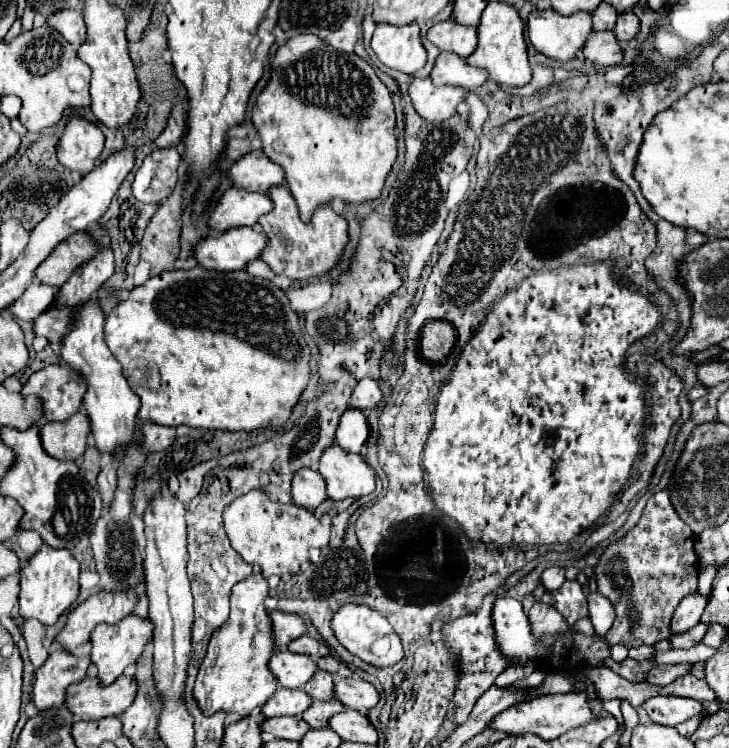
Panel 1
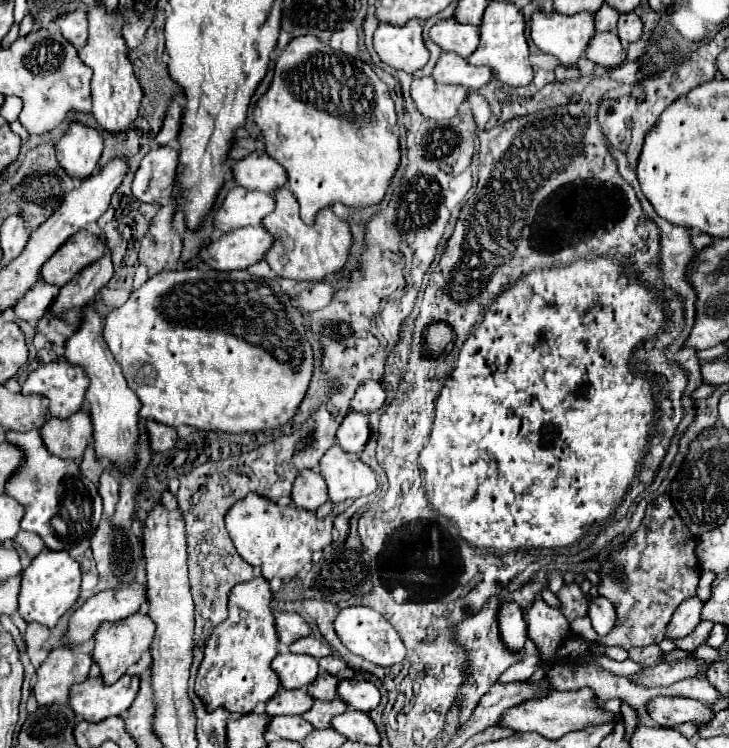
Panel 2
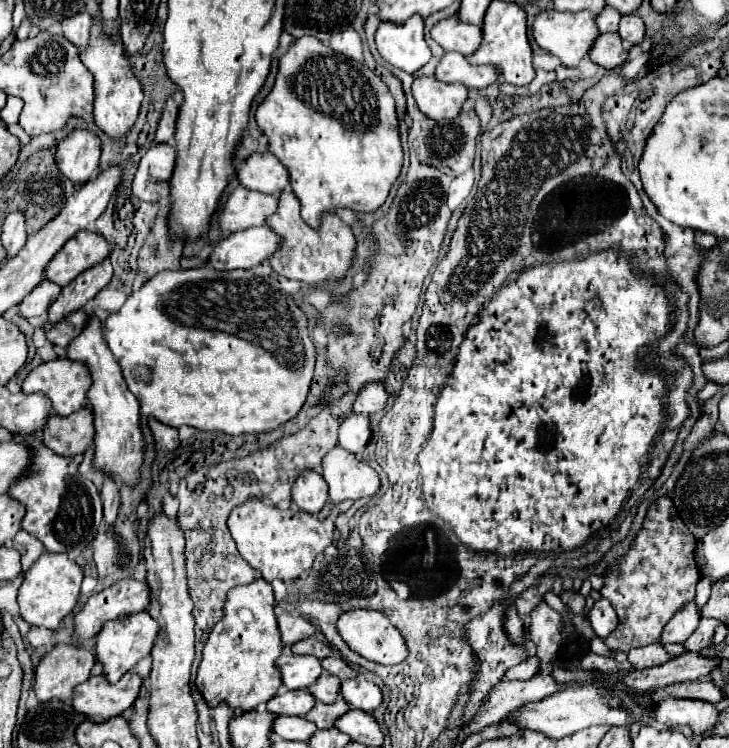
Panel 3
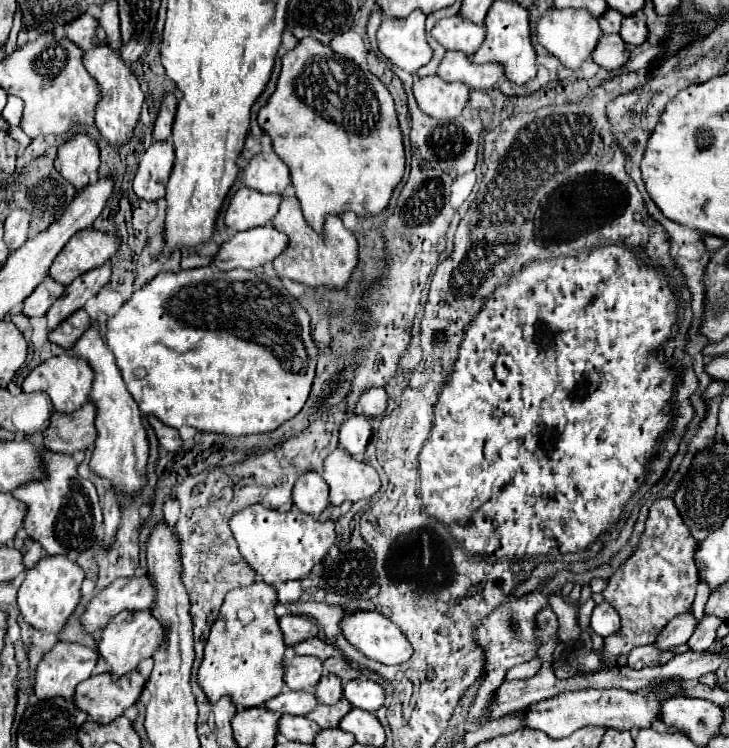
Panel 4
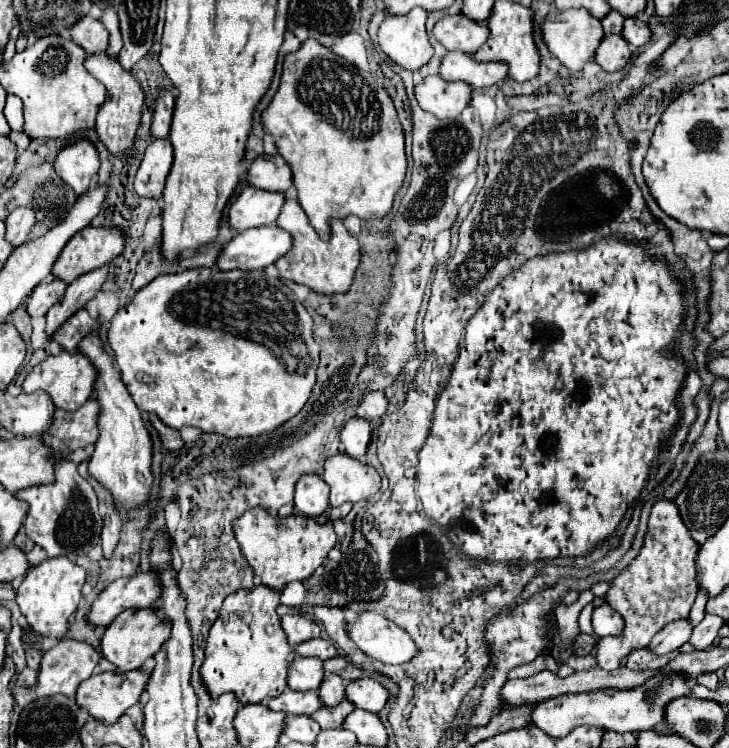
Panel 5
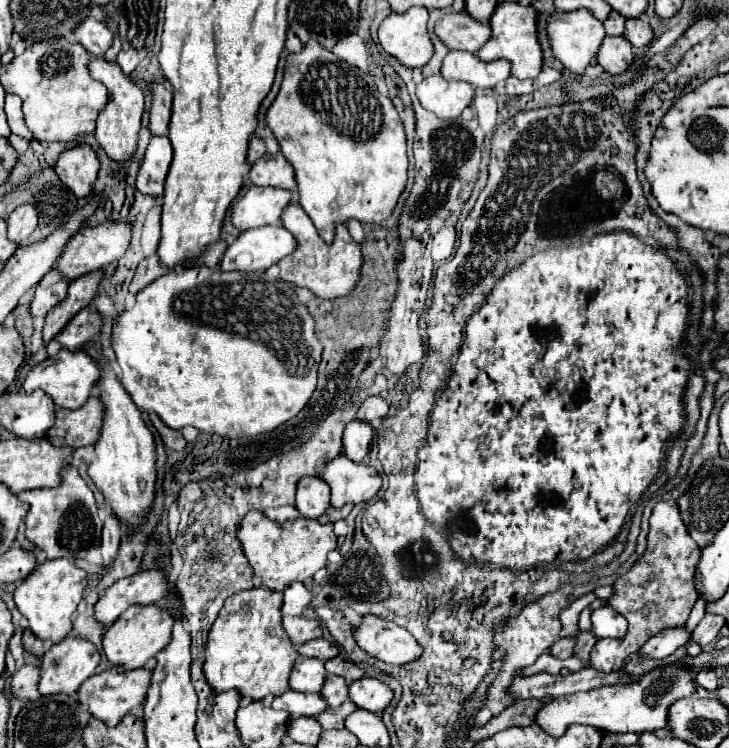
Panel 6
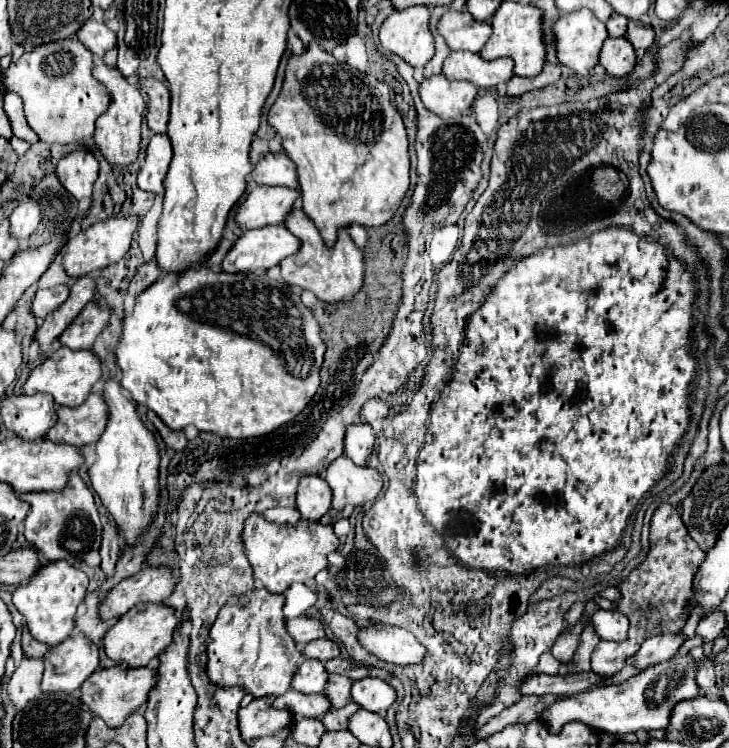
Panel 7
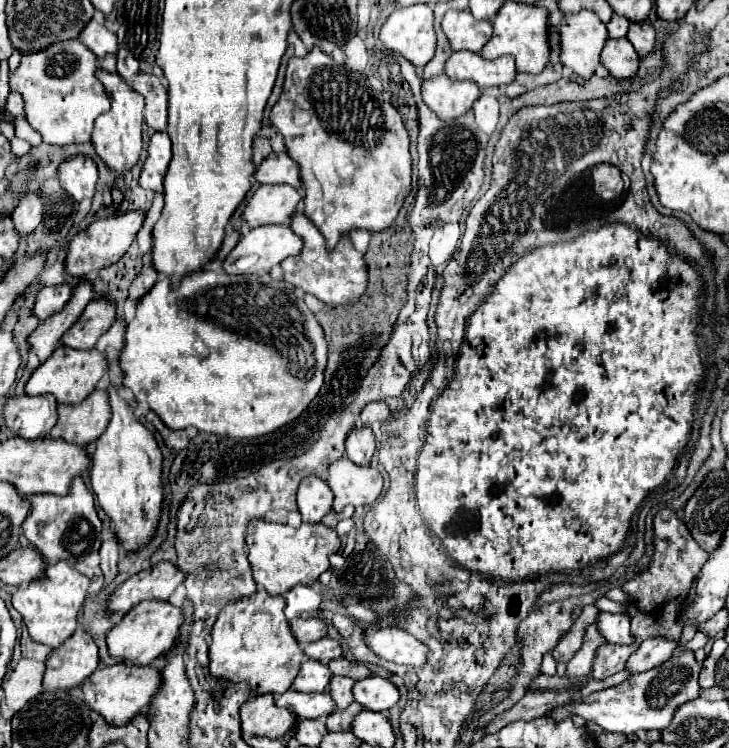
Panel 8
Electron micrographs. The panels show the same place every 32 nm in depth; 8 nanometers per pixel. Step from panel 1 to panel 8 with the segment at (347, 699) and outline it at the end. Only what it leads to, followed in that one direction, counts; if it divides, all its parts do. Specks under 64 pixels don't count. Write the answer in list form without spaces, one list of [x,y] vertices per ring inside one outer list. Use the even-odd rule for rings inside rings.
[[[380,676],[358,680],[352,688],[352,694],[358,704],[362,704],[366,710],[372,710],[372,712],[390,710],[392,706],[398,704],[398,698],[400,698],[398,688],[390,680],[384,680]]]

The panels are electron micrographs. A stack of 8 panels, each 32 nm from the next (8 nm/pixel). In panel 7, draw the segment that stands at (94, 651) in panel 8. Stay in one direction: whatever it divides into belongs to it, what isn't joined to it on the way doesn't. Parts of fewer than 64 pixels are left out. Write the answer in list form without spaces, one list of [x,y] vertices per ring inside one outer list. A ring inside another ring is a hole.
[[[74,632],[44,656],[42,692],[72,694],[98,668],[98,648],[84,634]]]

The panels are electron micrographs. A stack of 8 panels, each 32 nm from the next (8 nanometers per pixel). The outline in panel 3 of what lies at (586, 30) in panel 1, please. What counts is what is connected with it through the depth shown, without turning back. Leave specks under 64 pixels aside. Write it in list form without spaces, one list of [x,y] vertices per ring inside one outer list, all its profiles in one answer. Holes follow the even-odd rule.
[[[544,10],[532,22],[532,38],[536,40],[536,44],[542,50],[558,56],[560,62],[568,68],[578,66],[578,62],[588,54],[596,36],[598,36],[596,22],[594,22],[594,16],[588,10],[580,10],[580,12],[574,12],[574,14],[558,12],[558,10]]]

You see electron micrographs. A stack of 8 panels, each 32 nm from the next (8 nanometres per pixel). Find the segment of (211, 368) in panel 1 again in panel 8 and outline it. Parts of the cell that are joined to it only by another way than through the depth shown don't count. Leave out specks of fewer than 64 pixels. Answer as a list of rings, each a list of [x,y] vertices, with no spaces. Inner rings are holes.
[[[204,268],[184,276],[176,286],[170,286],[170,278],[160,278],[156,286],[152,286],[152,290],[148,290],[138,300],[134,318],[126,322],[124,346],[120,350],[120,368],[124,372],[122,384],[134,392],[136,402],[146,402],[170,430],[184,430],[188,426],[196,426],[200,432],[210,432],[226,438],[256,438],[270,434],[282,428],[284,424],[292,422],[314,400],[324,382],[322,372],[326,366],[326,356],[328,356],[328,342],[324,338],[324,330],[304,304],[300,290],[288,286],[286,282],[272,280],[268,274],[230,276],[230,274],[216,274]]]

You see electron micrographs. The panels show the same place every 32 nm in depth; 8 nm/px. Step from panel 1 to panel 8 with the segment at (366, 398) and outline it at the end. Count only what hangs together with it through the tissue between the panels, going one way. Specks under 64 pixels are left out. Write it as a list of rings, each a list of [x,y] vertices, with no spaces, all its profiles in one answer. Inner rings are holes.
[[[378,400],[378,402],[368,402],[364,408],[362,408],[362,414],[360,414],[360,420],[364,426],[372,426],[374,422],[384,422],[390,418],[390,408]]]

